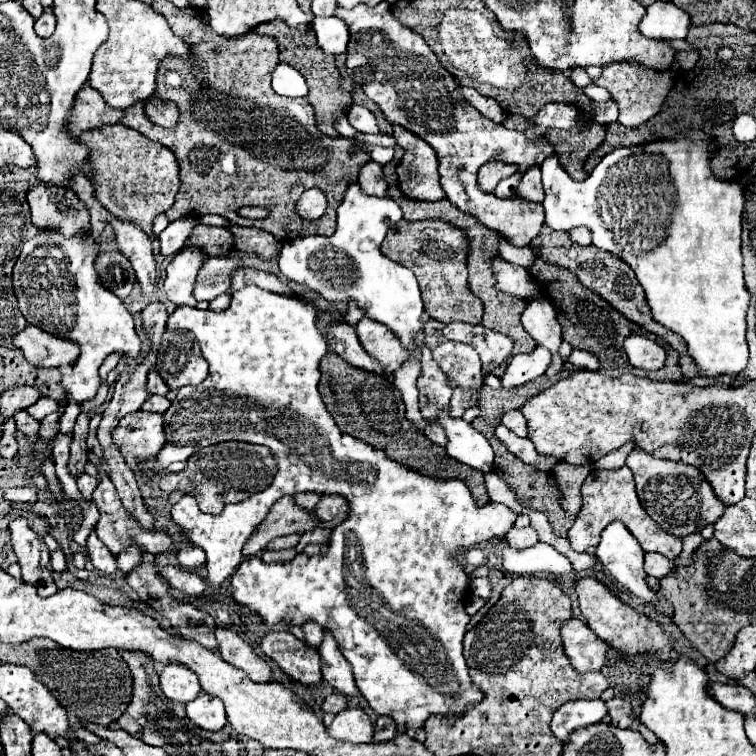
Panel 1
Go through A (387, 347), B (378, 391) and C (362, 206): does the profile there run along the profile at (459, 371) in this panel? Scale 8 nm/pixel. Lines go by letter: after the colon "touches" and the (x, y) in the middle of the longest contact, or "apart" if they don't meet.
A: apart
B: apart
C: touches (441, 369)

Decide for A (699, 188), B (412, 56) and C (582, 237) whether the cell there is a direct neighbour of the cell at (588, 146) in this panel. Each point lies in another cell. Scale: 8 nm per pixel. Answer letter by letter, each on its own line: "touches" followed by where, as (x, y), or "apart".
A: touches (566, 171)
B: touches (550, 142)
C: apart

